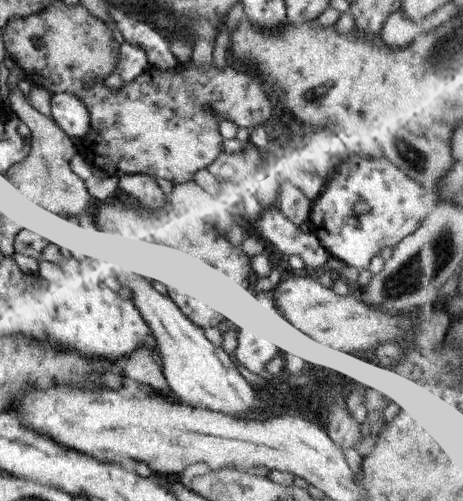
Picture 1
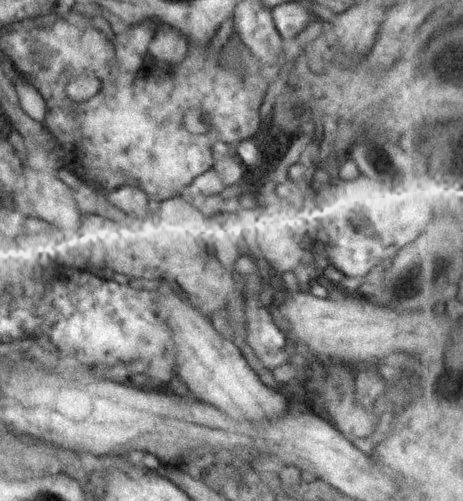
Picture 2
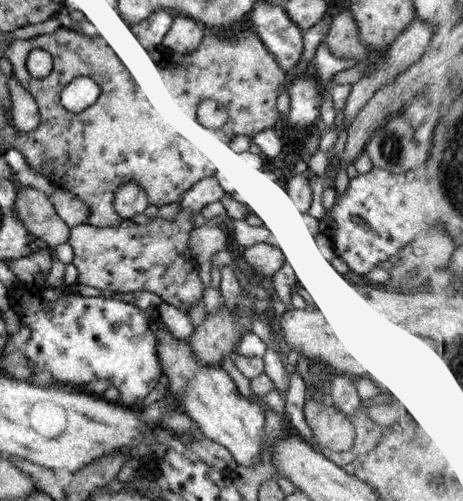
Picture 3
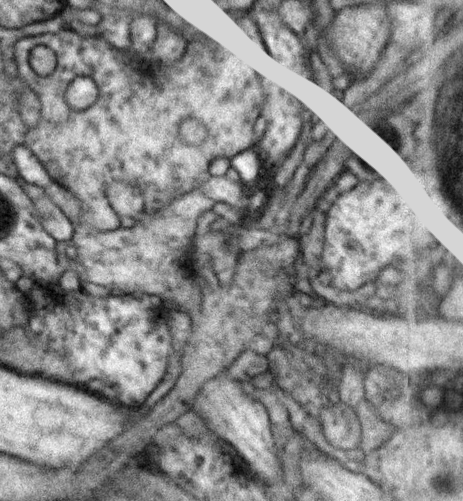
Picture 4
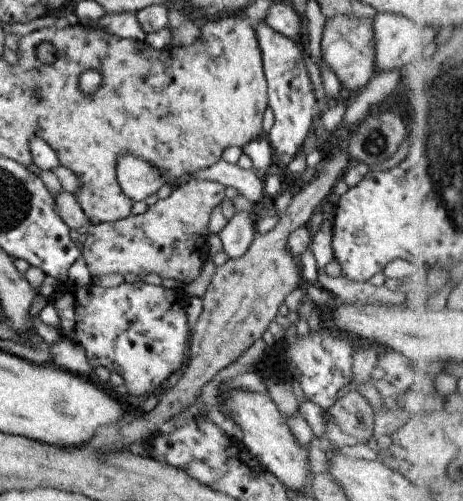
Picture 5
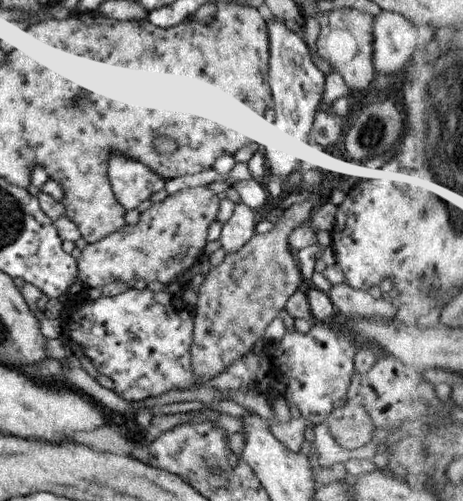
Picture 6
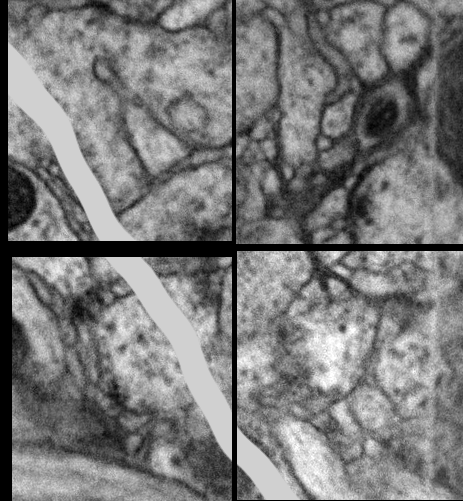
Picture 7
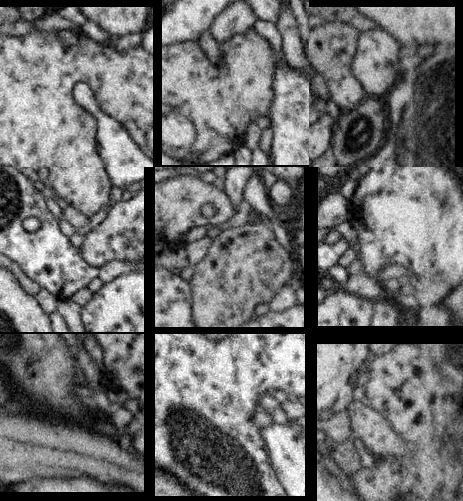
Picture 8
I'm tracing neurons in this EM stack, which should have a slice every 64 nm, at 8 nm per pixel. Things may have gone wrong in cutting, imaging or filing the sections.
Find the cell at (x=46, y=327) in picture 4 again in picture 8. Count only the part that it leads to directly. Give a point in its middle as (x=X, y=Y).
(x=200, y=394)

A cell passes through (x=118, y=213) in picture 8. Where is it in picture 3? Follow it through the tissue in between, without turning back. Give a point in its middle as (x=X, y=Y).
(x=151, y=257)

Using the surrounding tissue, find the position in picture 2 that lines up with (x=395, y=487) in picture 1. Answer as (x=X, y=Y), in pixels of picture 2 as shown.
(x=407, y=472)

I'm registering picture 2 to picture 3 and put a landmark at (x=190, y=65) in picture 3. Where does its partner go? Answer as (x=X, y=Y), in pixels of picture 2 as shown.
(x=174, y=72)

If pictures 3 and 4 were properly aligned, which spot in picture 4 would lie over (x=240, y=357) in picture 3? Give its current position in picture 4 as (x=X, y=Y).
(x=243, y=355)

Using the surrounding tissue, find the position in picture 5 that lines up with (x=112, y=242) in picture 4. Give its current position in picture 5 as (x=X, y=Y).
(x=125, y=228)

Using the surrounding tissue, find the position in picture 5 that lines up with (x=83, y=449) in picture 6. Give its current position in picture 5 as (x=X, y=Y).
(x=86, y=443)

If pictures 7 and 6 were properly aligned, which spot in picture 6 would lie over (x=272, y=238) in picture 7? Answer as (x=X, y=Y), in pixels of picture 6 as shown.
(x=259, y=253)

